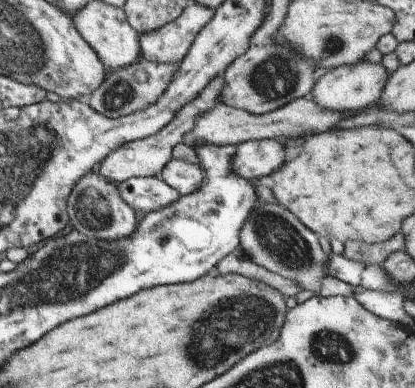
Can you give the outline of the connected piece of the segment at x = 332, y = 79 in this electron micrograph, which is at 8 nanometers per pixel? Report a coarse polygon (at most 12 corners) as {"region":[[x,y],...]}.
{"region":[[363,57],[320,73],[309,98],[328,110],[377,103],[389,74]]}

